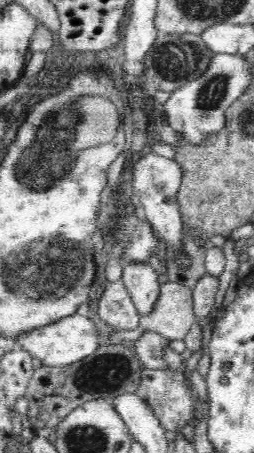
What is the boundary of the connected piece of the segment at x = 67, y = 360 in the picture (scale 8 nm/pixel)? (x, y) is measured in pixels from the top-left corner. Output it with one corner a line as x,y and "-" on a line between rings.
71,313
70,315
55,319
43,326
27,329
16,336
17,347
27,351
32,358
39,358
45,366
71,364
78,361
101,346
98,331
91,319
87,316

